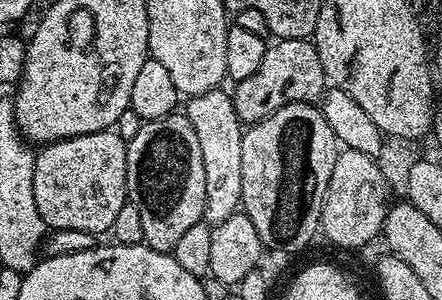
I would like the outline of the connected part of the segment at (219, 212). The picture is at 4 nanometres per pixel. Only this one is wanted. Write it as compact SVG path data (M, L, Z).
M221 87L213 88L202 96L189 97L185 101L186 108L184 104L184 114L188 122L192 122L192 130L196 130L200 154L204 157L205 219L211 225L224 222L224 218L241 209L244 190L244 125L236 114L233 95L229 91L222 91Z

